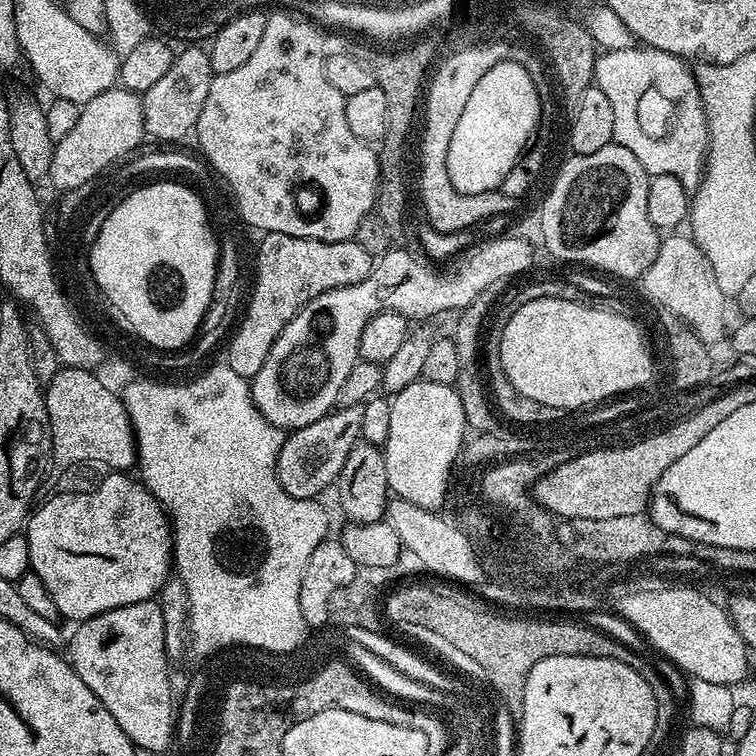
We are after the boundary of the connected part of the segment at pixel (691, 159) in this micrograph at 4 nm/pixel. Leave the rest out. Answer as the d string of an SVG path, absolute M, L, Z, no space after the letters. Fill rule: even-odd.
M647 46L601 51L596 57L594 84L610 98L614 109L613 141L630 150L649 176L674 174L684 188L695 189L704 174L708 154L708 123L693 69L681 57Z

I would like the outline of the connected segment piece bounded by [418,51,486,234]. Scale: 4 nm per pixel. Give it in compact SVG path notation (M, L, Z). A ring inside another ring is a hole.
M470 51L464 52L464 58L461 55L456 56L456 59L449 60L448 64L445 64L444 71L440 72L440 75L436 77L435 87L432 88L431 99L428 101L427 135L423 148L418 151L418 158L420 158L420 200L424 203L425 214L428 215L429 222L427 223L441 234L447 234L447 232L450 234L462 234L462 226L458 226L458 202L460 202L461 195L448 177L446 154L450 150L450 138L454 134L454 126L458 126L458 118L462 118L462 110L466 110L466 101L474 91L474 86L478 86L482 74L486 74L484 62L482 62L482 66L480 64L476 66L476 68L482 68L482 70L472 70L472 64L466 64L468 54L472 58L472 51Z

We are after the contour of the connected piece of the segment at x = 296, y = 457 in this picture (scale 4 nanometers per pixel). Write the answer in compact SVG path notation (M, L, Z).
M363 403L348 407L337 407L318 422L293 429L284 439L276 463L279 484L291 497L299 500L315 499L320 492L339 479L349 451L361 439L361 428L365 408Z

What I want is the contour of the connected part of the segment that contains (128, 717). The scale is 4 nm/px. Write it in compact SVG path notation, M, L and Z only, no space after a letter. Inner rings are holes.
M151 599L130 606L115 608L109 612L98 614L89 620L79 621L75 628L76 633L73 634L72 641L68 644L66 656L71 663L72 669L78 674L78 678L82 678L82 682L86 682L86 686L90 686L90 690L94 690L94 694L102 702L102 706L106 706L106 710L110 710L110 714L114 714L114 722L118 722L118 726L126 734L126 738L130 738L130 742L136 745L137 748L156 751L159 754L164 754L168 747L171 749L174 744L174 733L177 731L177 713L174 711L174 700L172 704L172 680L168 677L170 661L168 651L164 645L164 623L162 622L162 610L159 603L155 599Z

